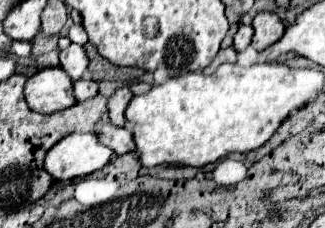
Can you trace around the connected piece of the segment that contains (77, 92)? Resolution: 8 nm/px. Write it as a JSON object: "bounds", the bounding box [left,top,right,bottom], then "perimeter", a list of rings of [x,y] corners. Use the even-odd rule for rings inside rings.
{"bounds":[73,80,97,102],"perimeter":[[[77,80],[73,84],[73,96],[75,100],[83,102],[83,100],[89,100],[97,94],[97,82],[95,80]]]}

